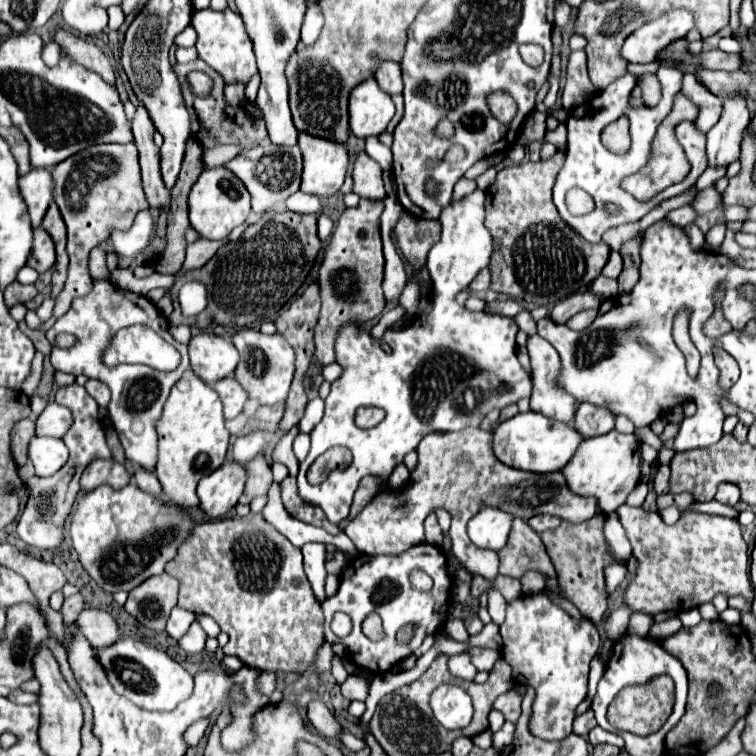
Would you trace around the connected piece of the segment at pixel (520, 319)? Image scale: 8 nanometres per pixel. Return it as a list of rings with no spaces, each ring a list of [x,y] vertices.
[[[520,312],[518,316],[514,316],[514,322],[520,326],[520,330],[524,330],[528,336],[534,336],[538,330],[536,330],[536,322],[532,320],[530,312]]]

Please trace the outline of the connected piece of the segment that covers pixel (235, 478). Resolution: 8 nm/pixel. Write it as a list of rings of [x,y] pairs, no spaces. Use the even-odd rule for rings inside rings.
[[[226,460],[218,470],[204,476],[198,484],[200,508],[210,518],[220,518],[230,512],[244,492],[246,468],[236,460]]]

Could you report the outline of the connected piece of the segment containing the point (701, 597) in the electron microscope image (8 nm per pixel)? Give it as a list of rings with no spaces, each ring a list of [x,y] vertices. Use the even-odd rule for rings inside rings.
[[[628,504],[616,510],[626,536],[640,560],[636,578],[630,582],[624,602],[636,612],[658,614],[668,610],[690,610],[712,602],[716,594],[744,596],[752,602],[754,592],[748,578],[748,544],[734,518],[682,512],[674,526],[666,526],[658,512],[646,512]]]

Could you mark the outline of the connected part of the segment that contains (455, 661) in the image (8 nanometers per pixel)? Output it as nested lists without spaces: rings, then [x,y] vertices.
[[[462,652],[462,654],[456,654],[456,656],[450,656],[450,674],[456,676],[456,678],[462,678],[462,680],[474,680],[476,676],[476,666],[472,664],[470,656],[467,653]]]

